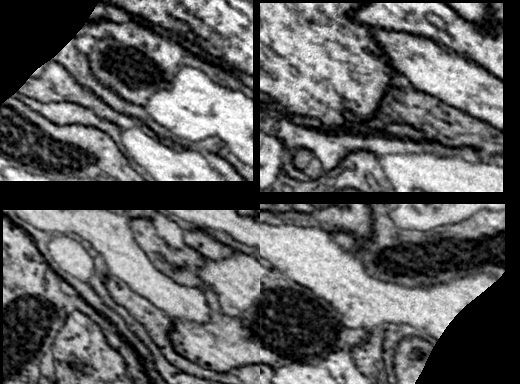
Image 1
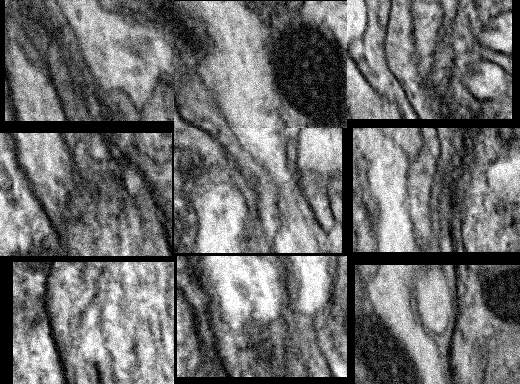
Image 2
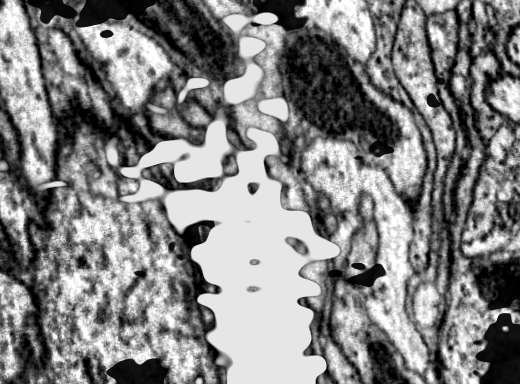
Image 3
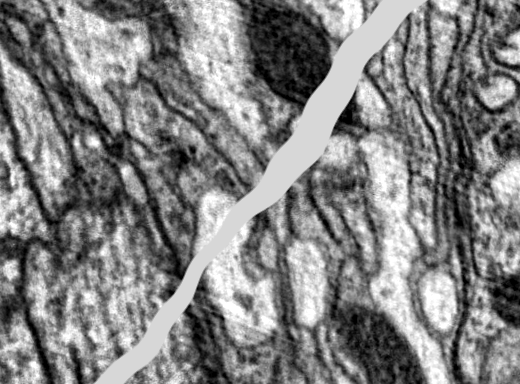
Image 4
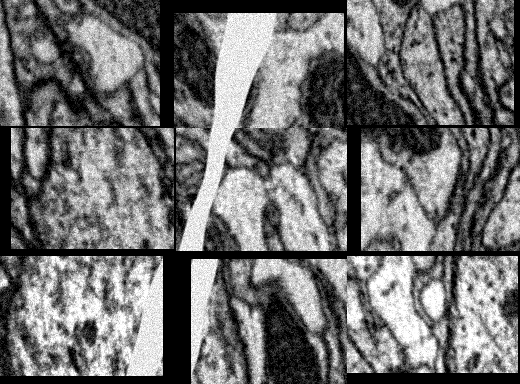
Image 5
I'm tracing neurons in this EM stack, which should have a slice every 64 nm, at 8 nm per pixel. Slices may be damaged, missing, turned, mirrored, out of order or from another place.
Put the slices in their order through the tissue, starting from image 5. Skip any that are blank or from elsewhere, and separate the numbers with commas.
5, 3, 1, 2, 4

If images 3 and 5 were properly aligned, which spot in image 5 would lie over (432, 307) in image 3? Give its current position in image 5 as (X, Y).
(440, 298)

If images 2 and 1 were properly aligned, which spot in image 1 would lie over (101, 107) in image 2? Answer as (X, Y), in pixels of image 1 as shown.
(411, 128)

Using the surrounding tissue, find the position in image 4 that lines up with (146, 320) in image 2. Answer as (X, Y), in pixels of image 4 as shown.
(126, 307)

